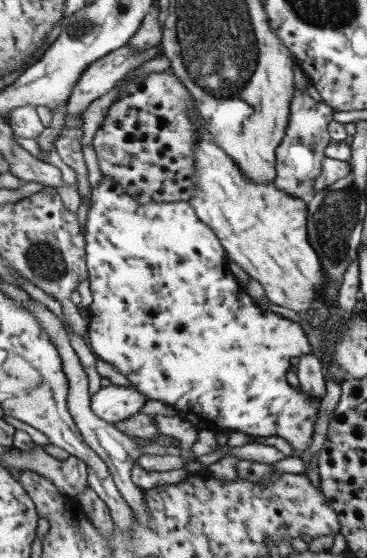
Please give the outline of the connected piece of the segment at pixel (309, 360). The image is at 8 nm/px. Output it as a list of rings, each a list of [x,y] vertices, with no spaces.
[[[304,354],[299,357],[298,367],[293,368],[298,376],[299,387],[317,401],[321,401],[326,394],[325,377],[322,373],[322,362],[315,354]]]

